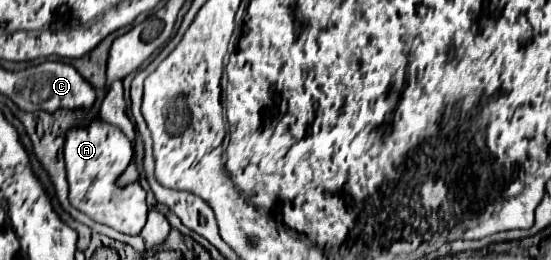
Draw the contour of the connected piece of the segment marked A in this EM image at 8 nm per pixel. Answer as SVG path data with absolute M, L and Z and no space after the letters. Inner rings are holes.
M94 119L86 129L72 129L66 135L66 173L70 185L70 203L90 219L104 223L120 233L136 235L146 221L146 193L140 183L118 187L116 179L132 161L132 145L128 137L114 125Z

